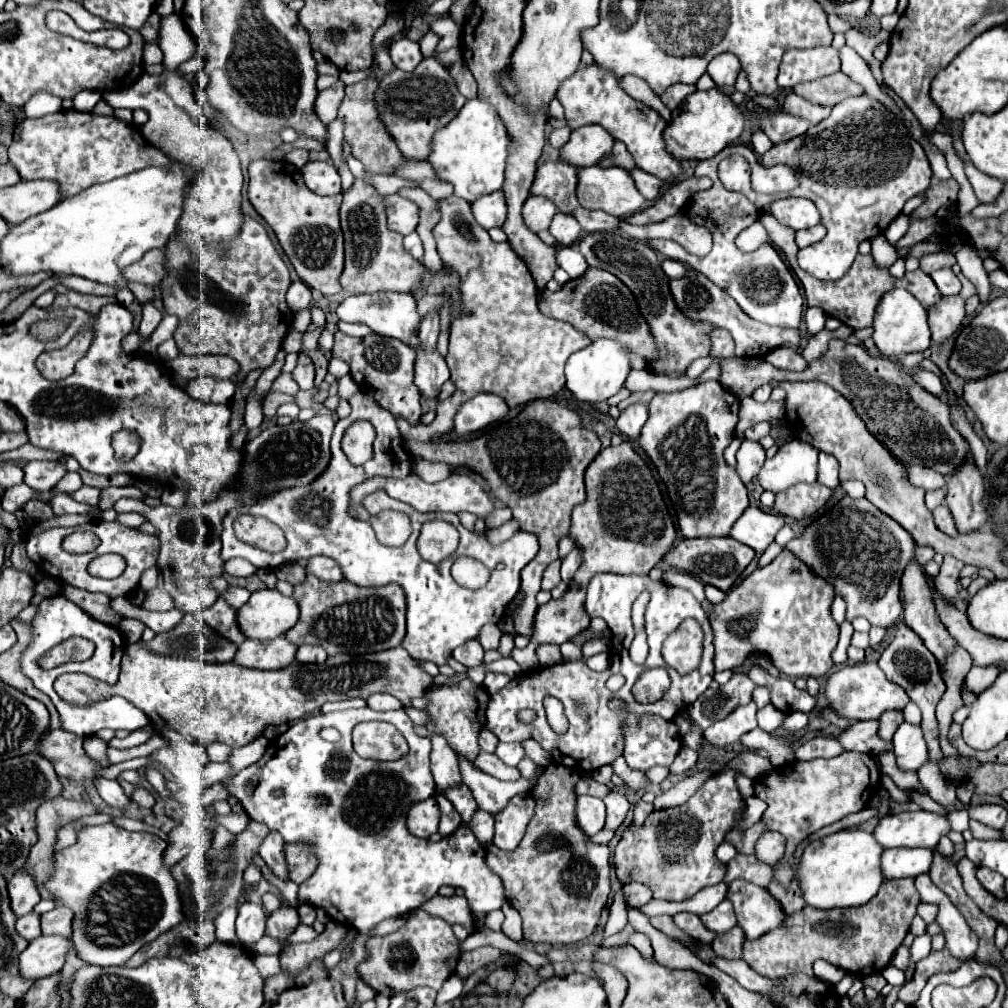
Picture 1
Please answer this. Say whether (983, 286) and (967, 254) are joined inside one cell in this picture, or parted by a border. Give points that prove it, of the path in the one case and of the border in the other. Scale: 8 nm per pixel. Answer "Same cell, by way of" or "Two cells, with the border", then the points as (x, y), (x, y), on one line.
Same cell, by way of (974, 270)

